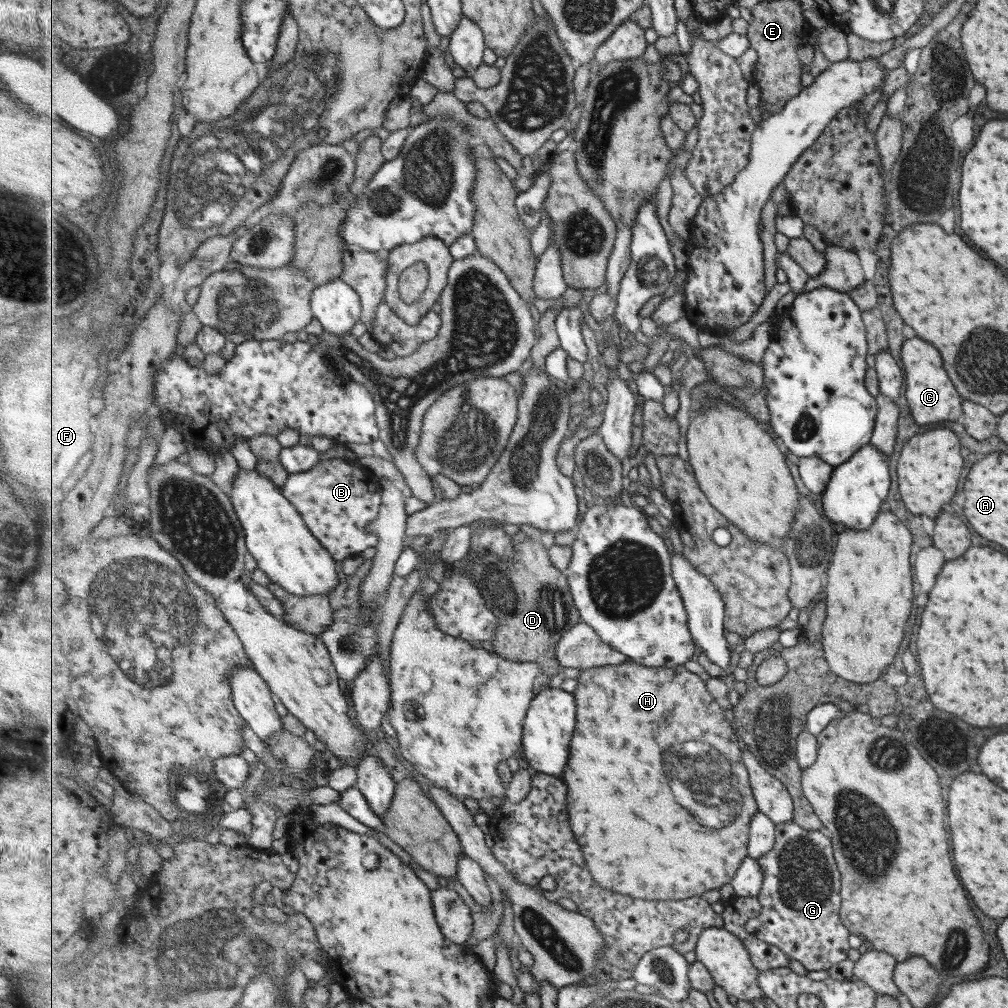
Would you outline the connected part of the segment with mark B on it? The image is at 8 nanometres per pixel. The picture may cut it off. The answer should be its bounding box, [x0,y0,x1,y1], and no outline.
[283,458,380,560]

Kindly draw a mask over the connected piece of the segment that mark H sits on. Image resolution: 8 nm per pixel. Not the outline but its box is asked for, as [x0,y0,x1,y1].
[565,660,758,901]

